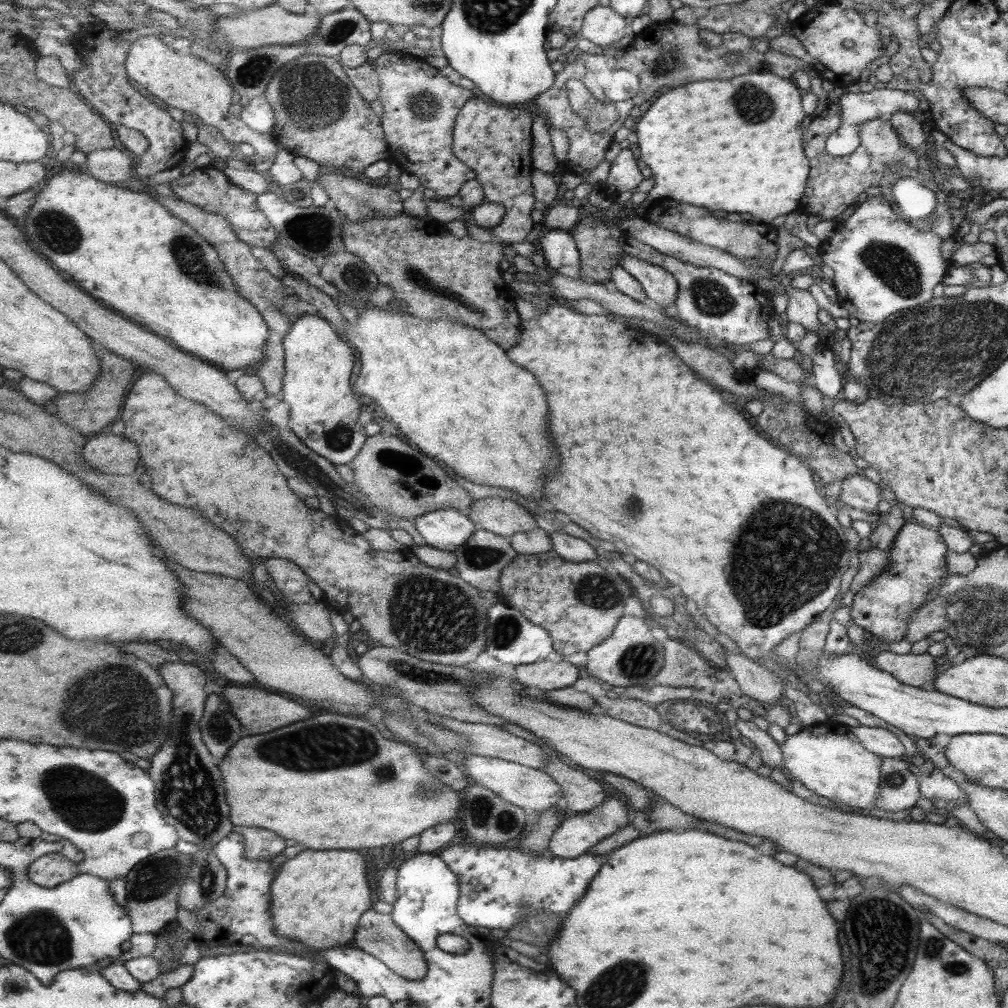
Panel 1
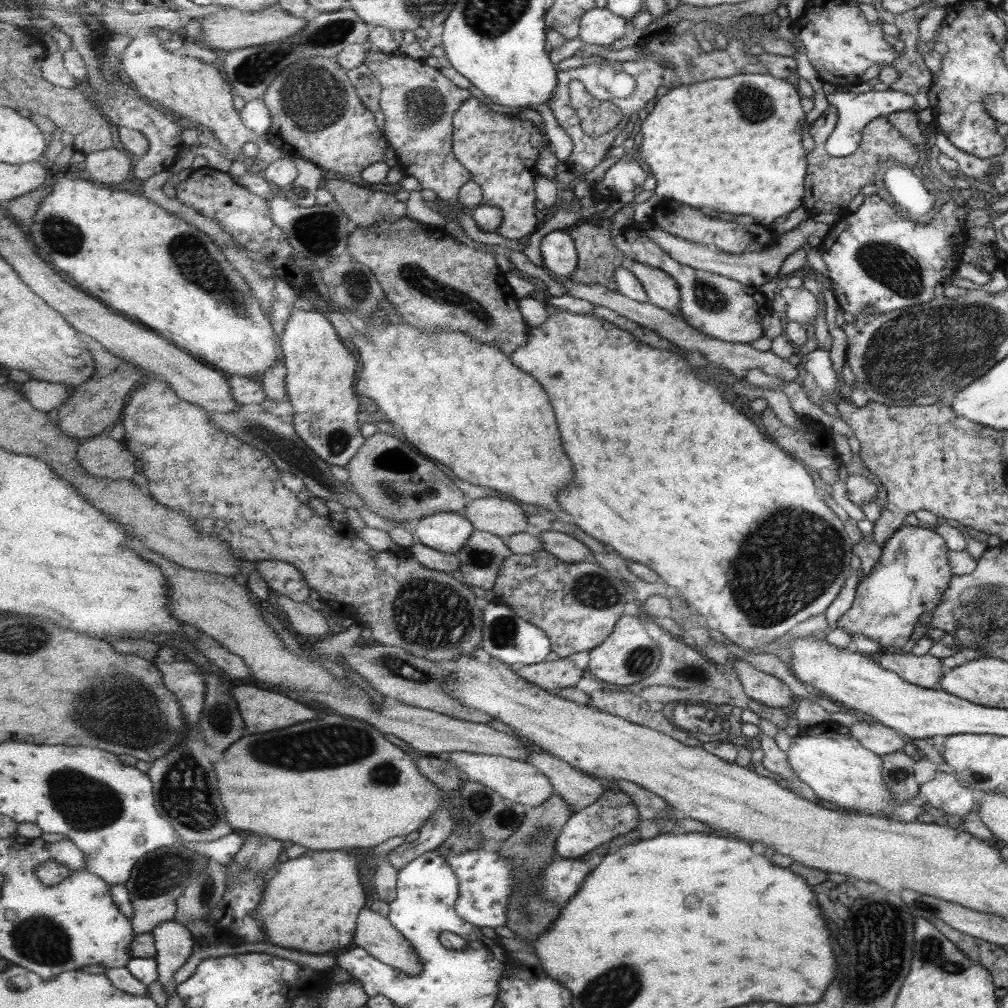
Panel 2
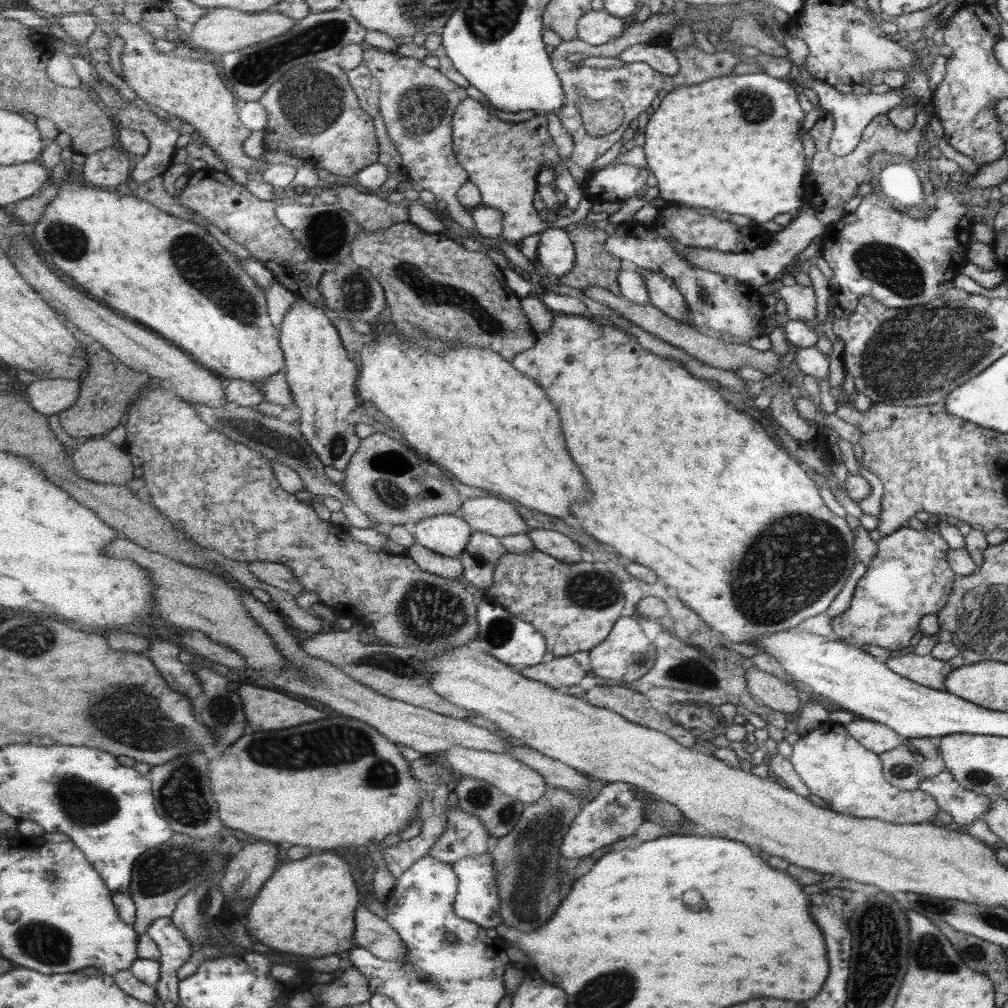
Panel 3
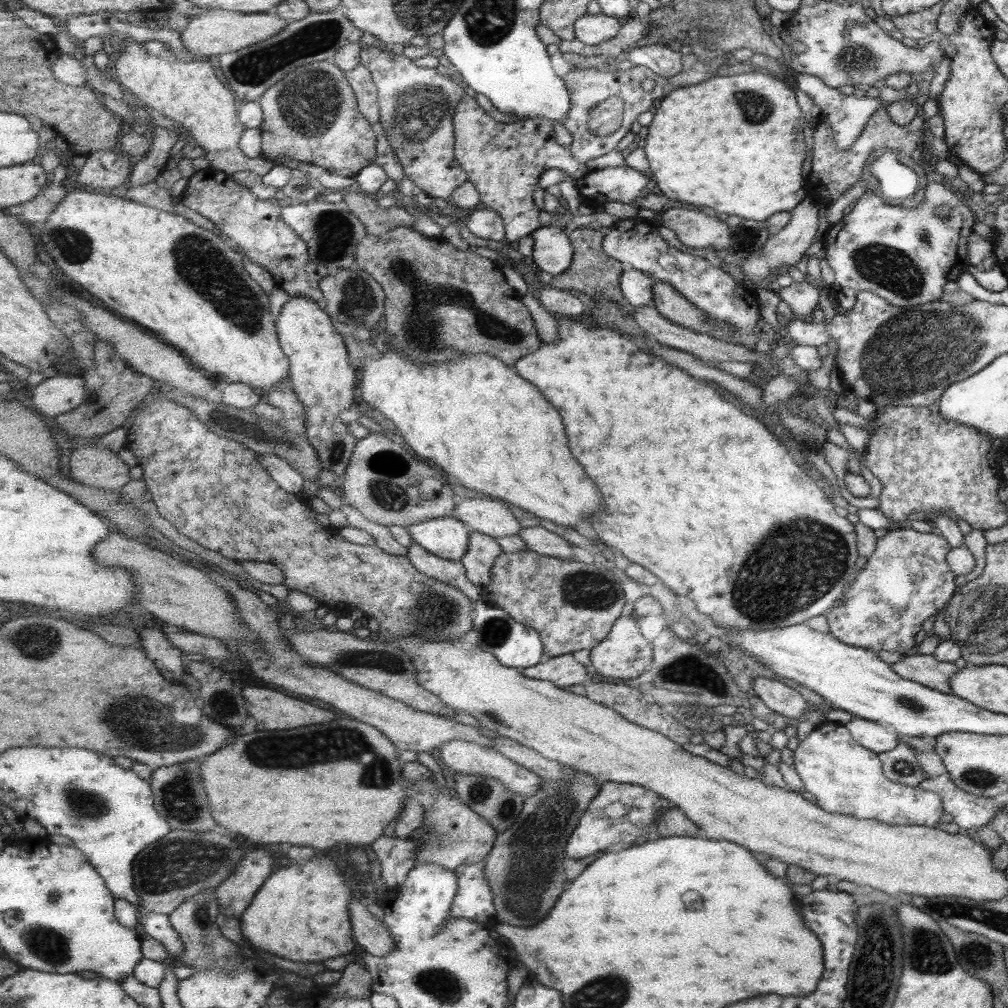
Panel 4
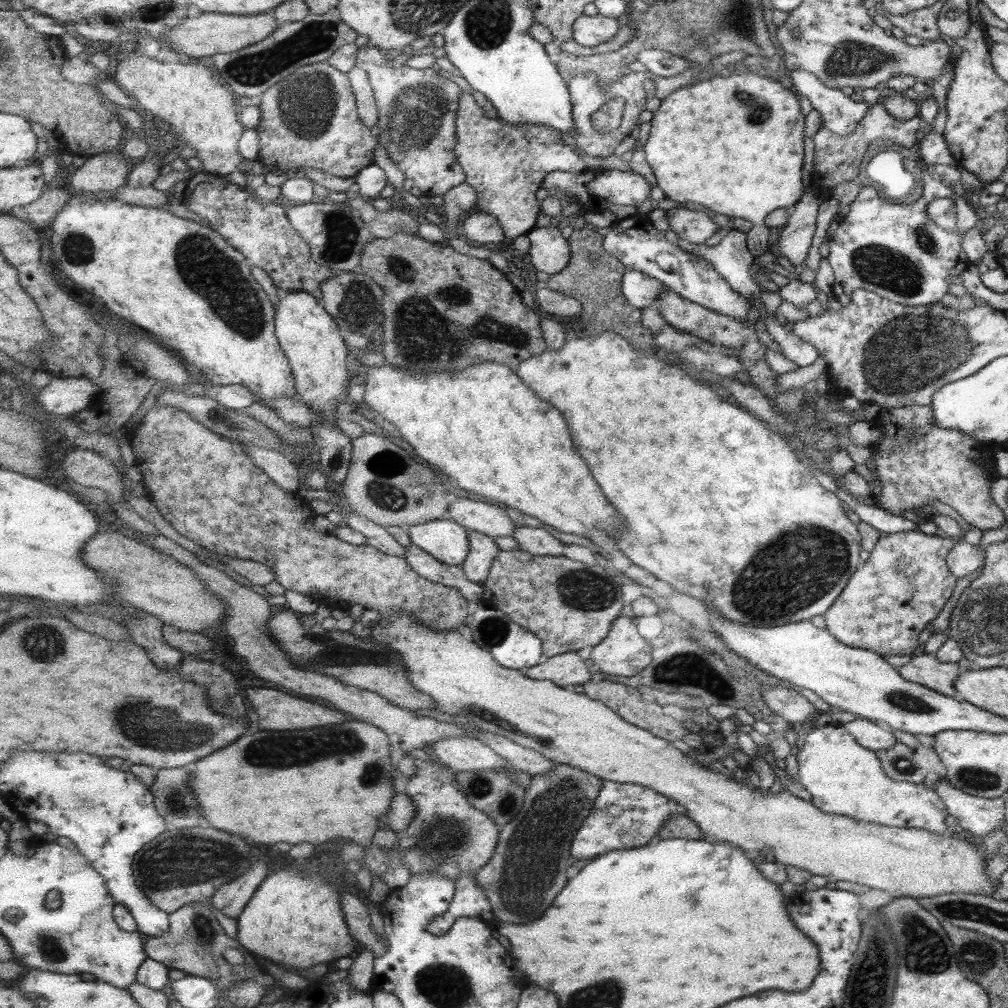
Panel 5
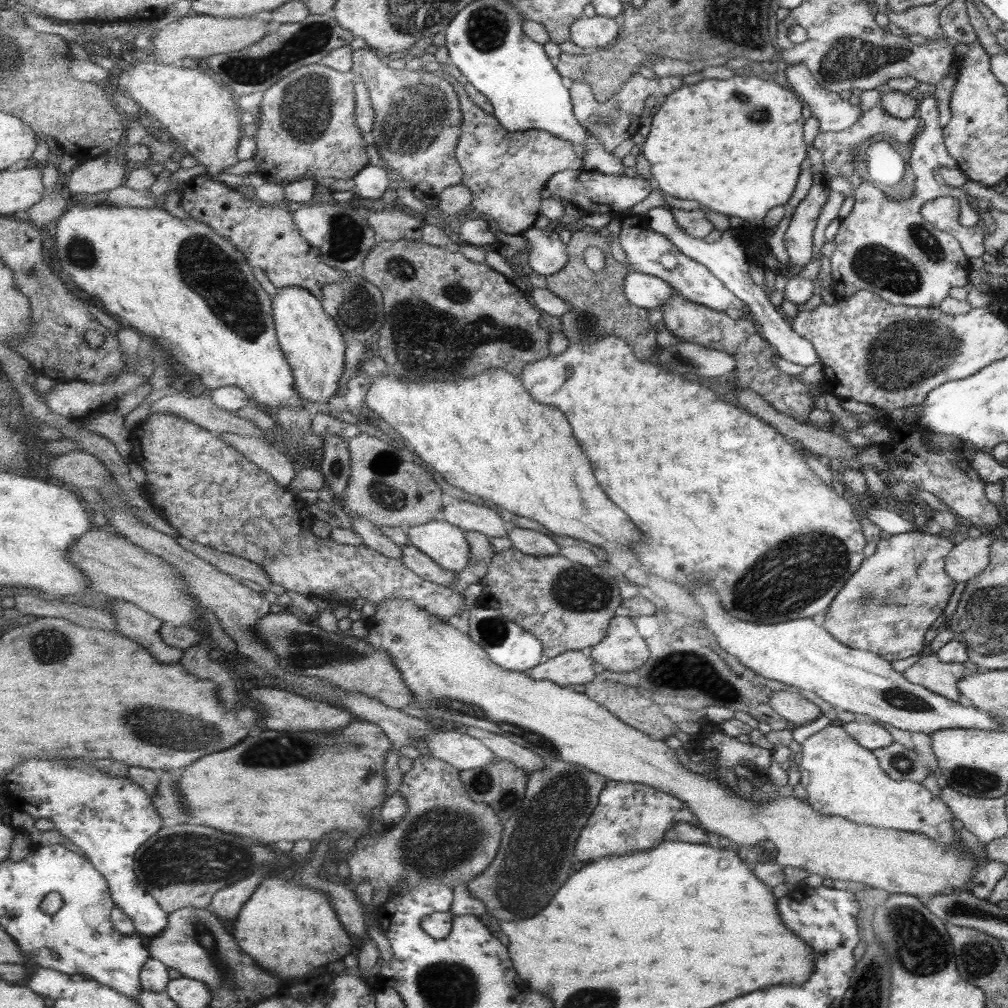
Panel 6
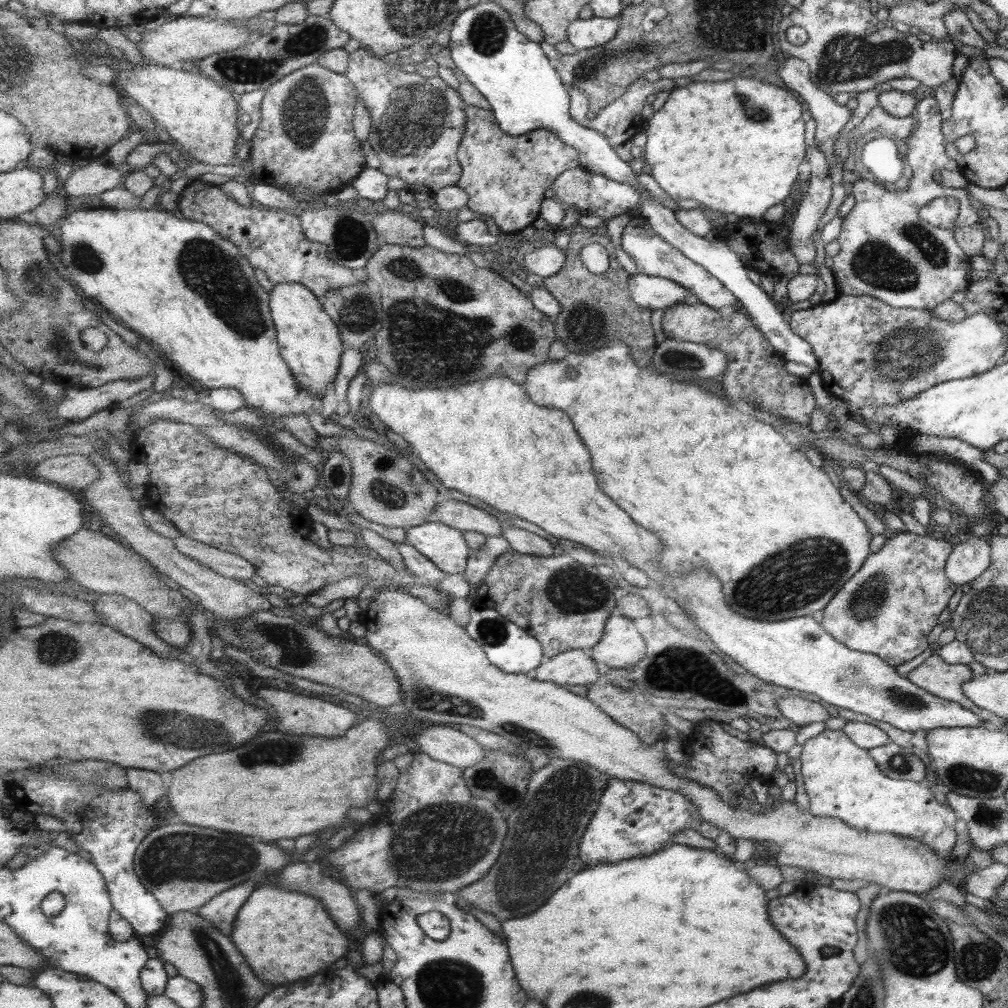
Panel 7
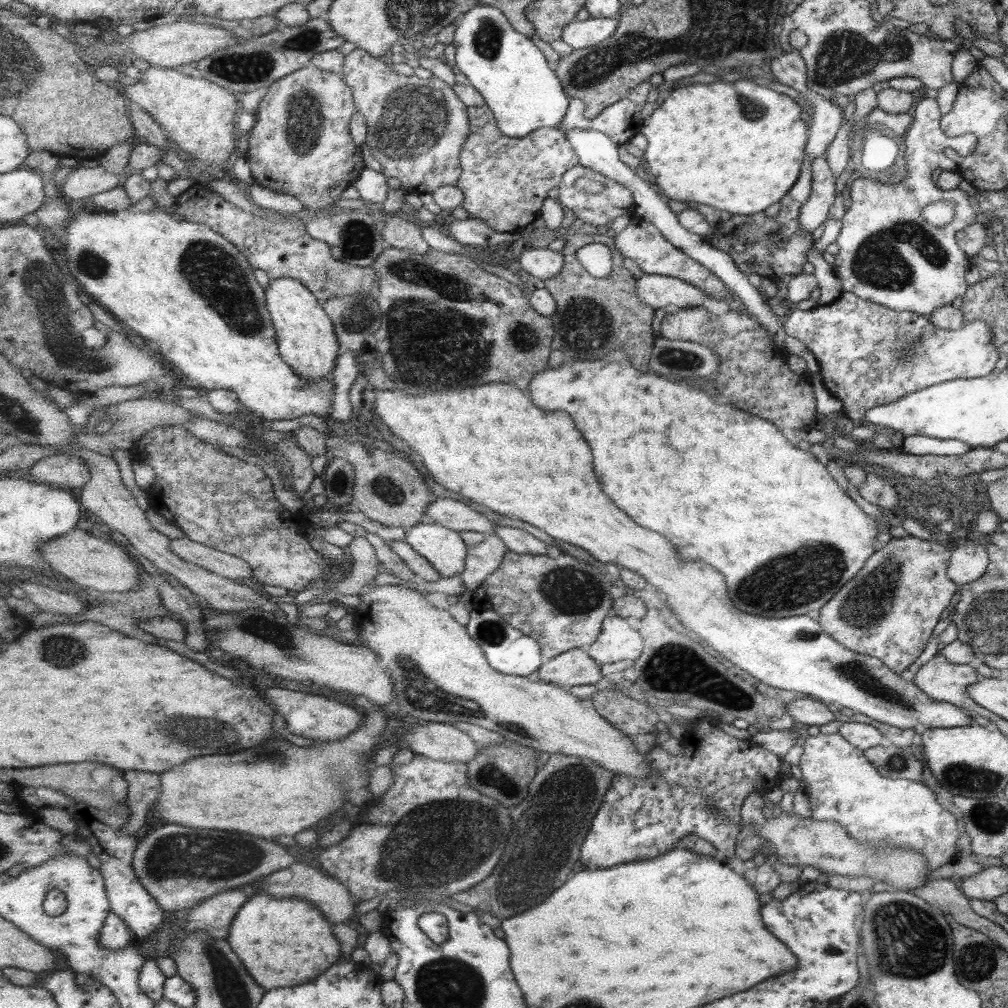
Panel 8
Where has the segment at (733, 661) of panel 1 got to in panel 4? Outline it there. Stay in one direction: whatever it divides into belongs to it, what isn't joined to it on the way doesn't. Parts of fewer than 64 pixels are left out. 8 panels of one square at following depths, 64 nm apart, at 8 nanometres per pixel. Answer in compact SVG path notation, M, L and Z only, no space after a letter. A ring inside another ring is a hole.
M764 676L752 678L751 690L764 706L785 718L801 718L811 707L793 688Z

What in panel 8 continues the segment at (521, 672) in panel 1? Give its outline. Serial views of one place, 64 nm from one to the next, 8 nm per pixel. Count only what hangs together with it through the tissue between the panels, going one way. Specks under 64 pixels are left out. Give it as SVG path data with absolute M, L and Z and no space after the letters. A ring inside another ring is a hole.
M581 647L546 660L538 674L541 681L554 683L566 690L571 686L606 683L605 676L601 674L601 664Z

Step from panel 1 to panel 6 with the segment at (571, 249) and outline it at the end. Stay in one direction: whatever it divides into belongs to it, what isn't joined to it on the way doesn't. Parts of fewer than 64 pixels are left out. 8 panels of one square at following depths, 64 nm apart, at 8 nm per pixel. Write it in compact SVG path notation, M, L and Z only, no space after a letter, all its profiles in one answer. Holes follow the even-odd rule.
M531 226L522 232L522 236L531 246L528 262L535 273L552 276L566 267L570 253L559 233Z

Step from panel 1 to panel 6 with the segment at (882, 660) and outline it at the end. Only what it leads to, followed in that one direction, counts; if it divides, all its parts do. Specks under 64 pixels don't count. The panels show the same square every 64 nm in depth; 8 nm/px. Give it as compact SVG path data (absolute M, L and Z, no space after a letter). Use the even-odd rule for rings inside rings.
M925 653L906 668L902 675L911 684L918 684L947 700L964 702L956 685L964 677L962 664L944 663L935 654Z

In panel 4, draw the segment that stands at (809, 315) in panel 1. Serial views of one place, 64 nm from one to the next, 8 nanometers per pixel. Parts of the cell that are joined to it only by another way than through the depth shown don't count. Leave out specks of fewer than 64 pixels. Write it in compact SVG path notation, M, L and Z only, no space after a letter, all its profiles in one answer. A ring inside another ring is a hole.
M792 282L790 285L781 287L775 294L795 314L794 318L810 315L818 305L819 288L815 284L804 282Z

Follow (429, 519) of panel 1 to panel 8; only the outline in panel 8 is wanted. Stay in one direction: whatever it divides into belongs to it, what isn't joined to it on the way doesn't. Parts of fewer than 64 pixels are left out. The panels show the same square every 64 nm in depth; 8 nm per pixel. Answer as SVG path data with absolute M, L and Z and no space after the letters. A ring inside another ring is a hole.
M426 521L407 527L405 540L445 578L458 578L466 570L469 545L460 531Z

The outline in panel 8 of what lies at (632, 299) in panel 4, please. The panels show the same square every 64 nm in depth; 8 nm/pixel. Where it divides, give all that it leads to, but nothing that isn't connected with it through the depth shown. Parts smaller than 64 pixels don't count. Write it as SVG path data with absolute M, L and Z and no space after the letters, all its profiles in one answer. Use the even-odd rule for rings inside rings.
M648 274L637 280L638 295L645 304L671 313L682 308L699 307L707 298L700 288L682 278Z

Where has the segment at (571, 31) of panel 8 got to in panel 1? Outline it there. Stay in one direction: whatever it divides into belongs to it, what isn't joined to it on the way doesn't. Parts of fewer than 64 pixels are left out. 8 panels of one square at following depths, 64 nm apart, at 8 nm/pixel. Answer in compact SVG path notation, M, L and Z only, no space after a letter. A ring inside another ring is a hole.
M597 5L585 15L580 36L602 47L621 45L631 38L629 21L610 5Z

